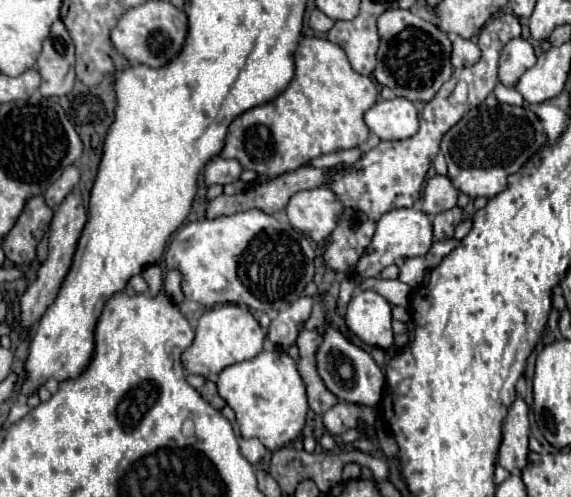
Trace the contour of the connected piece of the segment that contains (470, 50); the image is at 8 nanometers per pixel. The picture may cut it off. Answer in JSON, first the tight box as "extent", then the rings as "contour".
{"extent":[451,37,481,69],"contour":[[[463,37],[453,39],[453,51],[451,51],[451,63],[455,69],[459,67],[471,67],[473,63],[477,63],[481,57],[479,47]]]}

